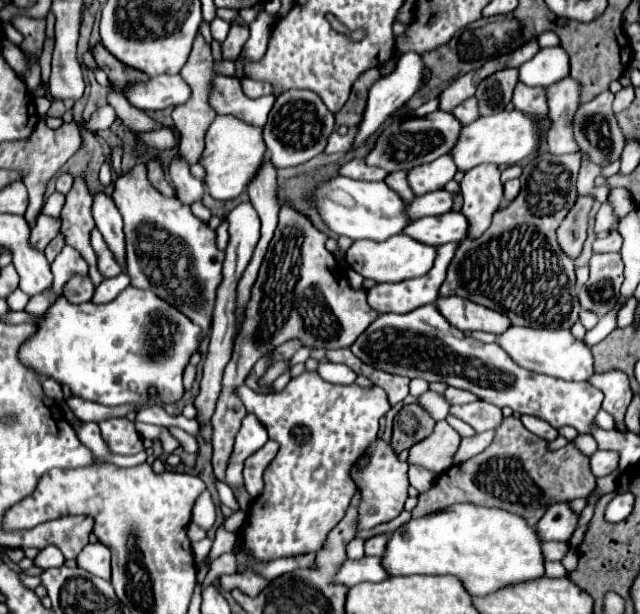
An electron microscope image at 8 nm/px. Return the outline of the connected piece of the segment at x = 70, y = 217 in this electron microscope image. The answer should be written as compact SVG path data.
M75 179L73 189L67 193L67 203L63 207L63 239L65 245L71 245L73 249L77 249L81 253L81 257L87 261L89 265L89 279L93 281L93 285L97 287L103 277L97 271L97 257L95 251L91 249L91 231L95 229L95 221L91 215L91 193L87 189L87 185L81 179Z

